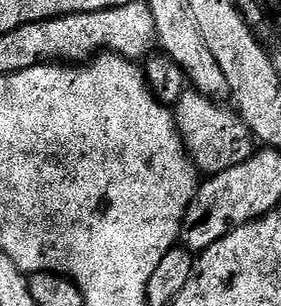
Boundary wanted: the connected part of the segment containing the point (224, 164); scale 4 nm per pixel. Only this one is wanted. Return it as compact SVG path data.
M191 87L185 88L181 97L174 102L176 126L184 149L192 156L197 170L204 175L230 171L230 167L246 163L246 159L250 159L254 152L252 132L248 130L235 108L225 105Z

